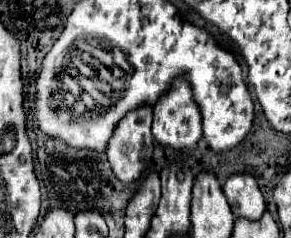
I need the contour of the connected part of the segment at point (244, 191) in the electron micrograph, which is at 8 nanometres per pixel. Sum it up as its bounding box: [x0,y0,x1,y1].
[223,174,267,220]

